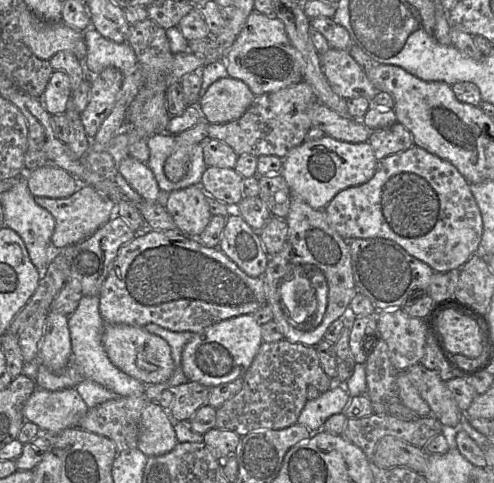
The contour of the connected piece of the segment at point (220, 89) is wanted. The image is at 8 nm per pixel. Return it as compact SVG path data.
M227 77L208 88L198 101L198 108L208 123L228 123L243 116L255 97L242 80Z

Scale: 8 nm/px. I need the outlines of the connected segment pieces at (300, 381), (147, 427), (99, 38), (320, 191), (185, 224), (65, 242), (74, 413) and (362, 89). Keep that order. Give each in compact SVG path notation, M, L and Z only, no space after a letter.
M286 339L263 342L243 375L241 390L217 409L215 428L232 431L243 437L258 430L290 427L297 423L308 400L308 387L324 393L333 385L334 381L324 372L315 347L291 343Z
M148 401L141 415L137 448L147 457L161 456L172 451L177 443L170 414L157 402Z
M92 27L85 30L83 36L87 46L84 61L91 74L98 75L105 68L115 67L127 76L138 69L138 59L128 43L115 43Z
M325 135L293 148L283 158L281 175L292 195L299 196L315 210L324 210L340 191L368 182L375 174L377 162L368 141L351 143Z
M201 185L172 191L166 210L172 216L176 229L191 238L198 238L212 217Z
M81 185L78 191L68 198L35 197L35 201L53 215L56 226L51 243L55 248L60 249L90 237L116 215L117 202L100 194L96 189L88 185Z
M36 387L23 407L23 415L25 421L35 423L42 432L56 435L67 428L79 427L80 421L88 410L88 406L76 391L76 388L48 391Z
M330 48L320 55L321 67L333 90L344 99L363 97L369 101L379 93L373 86L362 67L348 51Z

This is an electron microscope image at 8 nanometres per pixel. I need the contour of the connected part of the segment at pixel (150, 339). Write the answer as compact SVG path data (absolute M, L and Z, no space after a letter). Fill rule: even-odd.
M106 324L102 343L109 360L117 368L146 386L167 382L174 373L170 345L160 336L149 333L144 327Z

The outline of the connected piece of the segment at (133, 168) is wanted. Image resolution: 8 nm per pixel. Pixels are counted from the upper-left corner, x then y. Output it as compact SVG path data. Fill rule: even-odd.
M128 155L119 165L119 173L144 200L158 201L160 188L147 163Z

